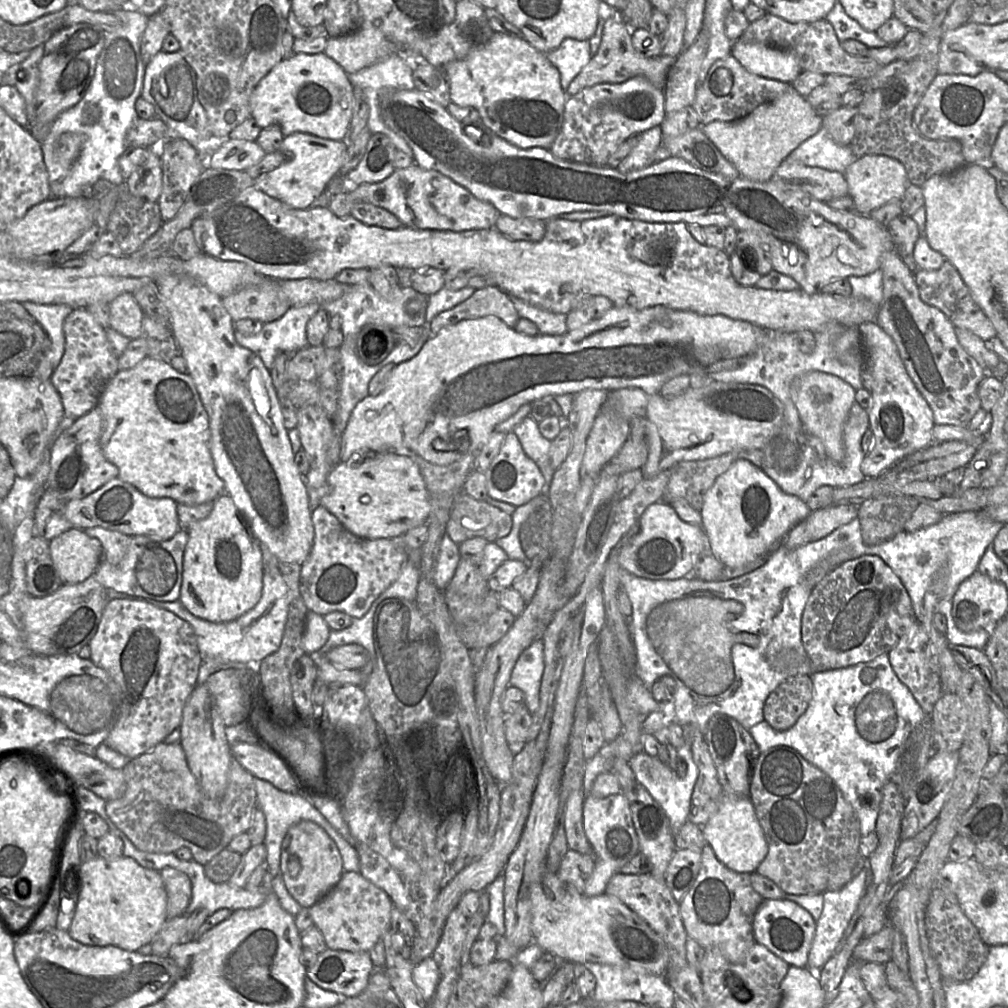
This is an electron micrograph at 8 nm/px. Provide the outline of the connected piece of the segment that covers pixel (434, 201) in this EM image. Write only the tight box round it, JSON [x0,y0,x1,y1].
[327,163,499,231]

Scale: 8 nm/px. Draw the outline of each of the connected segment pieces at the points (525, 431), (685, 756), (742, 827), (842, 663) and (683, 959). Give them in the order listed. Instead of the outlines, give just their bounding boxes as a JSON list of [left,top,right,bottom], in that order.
[[513,417,555,490],[628,740,699,837],[702,794,768,873],[801,555,919,673],[605,872,689,978]]

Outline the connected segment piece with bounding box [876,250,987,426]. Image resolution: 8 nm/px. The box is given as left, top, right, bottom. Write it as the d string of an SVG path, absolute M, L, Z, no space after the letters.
M894 250L883 254L880 270L883 273L883 299L879 305L877 324L895 342L909 376L933 411L935 423L969 426L973 416L982 408L977 390L987 374L986 370L961 346L955 327L944 313L922 301L914 274Z

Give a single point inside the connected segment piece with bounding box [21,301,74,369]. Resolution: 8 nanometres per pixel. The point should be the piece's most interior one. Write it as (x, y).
(51, 317)

